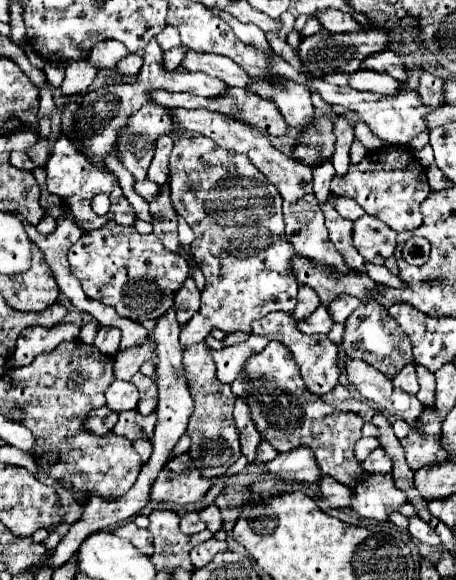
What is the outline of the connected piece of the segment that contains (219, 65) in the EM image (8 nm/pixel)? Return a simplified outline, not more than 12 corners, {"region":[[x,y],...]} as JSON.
{"region":[[187,50],[183,68],[247,88],[249,74],[231,58]]}

